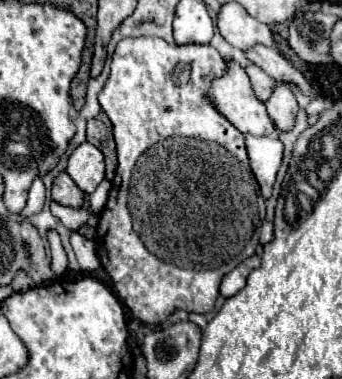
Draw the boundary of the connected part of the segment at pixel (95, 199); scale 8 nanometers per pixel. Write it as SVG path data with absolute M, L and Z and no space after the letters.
M103 180L103 182L97 186L97 190L95 190L95 192L89 196L89 210L91 210L91 212L99 214L99 210L101 210L101 208L105 206L105 202L107 202L109 188L111 188L109 180Z

